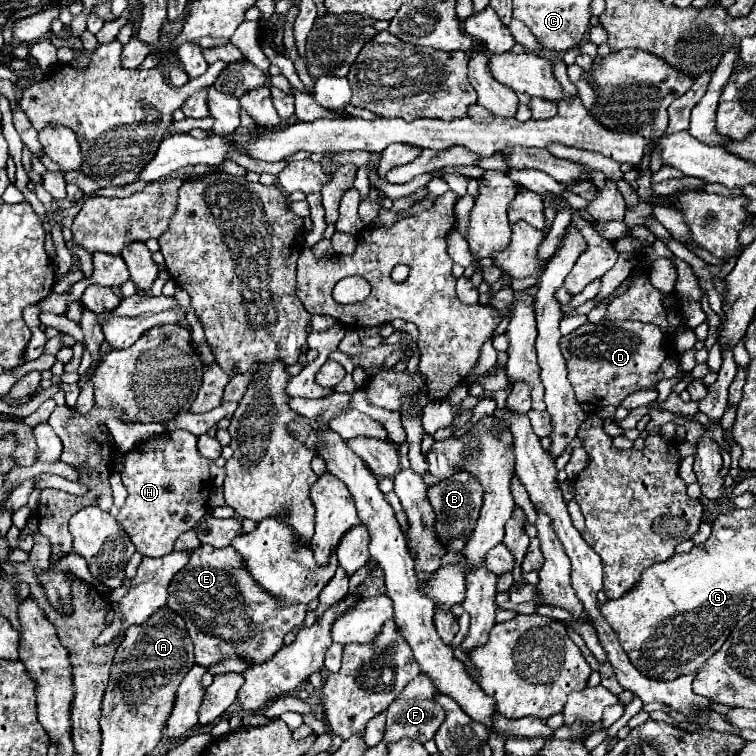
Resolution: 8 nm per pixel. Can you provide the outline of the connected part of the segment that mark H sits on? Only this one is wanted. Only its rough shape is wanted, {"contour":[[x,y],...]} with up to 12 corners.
{"contour":[[176,429],[128,453],[116,521],[162,557],[206,513],[210,459]]}

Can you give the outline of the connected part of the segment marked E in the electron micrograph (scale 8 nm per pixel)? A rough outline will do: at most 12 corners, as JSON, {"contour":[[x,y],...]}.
{"contour":[[200,545],[166,605],[202,667],[284,647],[304,603],[256,585],[232,545]]}

